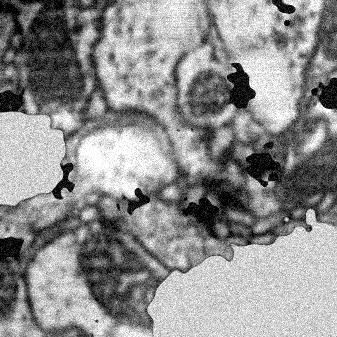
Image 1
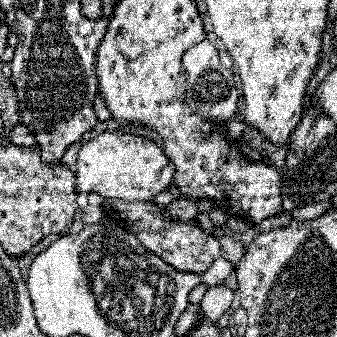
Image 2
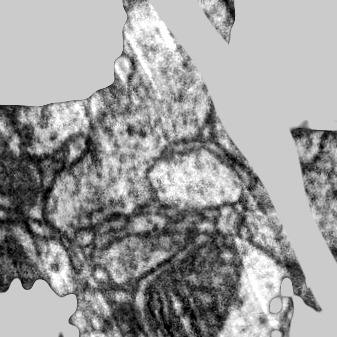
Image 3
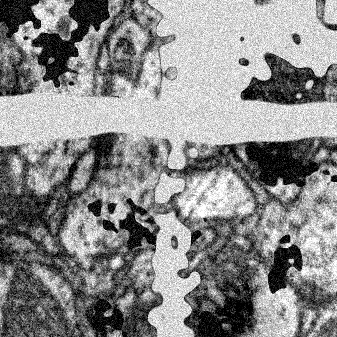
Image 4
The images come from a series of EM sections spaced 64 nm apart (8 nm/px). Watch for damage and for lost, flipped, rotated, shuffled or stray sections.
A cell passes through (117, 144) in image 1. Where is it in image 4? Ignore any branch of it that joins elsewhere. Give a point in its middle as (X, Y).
(219, 193)

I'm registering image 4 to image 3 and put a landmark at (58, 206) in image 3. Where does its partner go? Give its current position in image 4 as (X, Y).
(70, 232)

